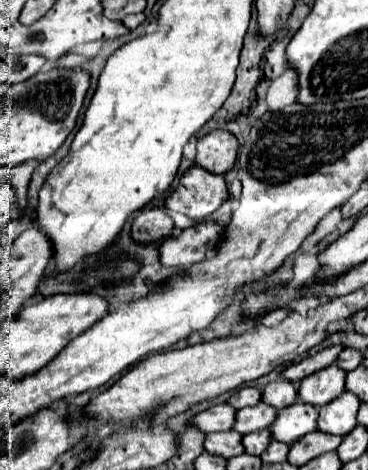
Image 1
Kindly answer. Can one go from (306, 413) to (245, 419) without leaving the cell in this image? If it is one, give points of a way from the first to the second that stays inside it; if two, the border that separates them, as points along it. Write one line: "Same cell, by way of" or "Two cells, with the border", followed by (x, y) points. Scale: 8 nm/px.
Two cells, with the border (269, 429), (269, 427), (272, 426), (272, 424), (276, 421), (278, 410)

